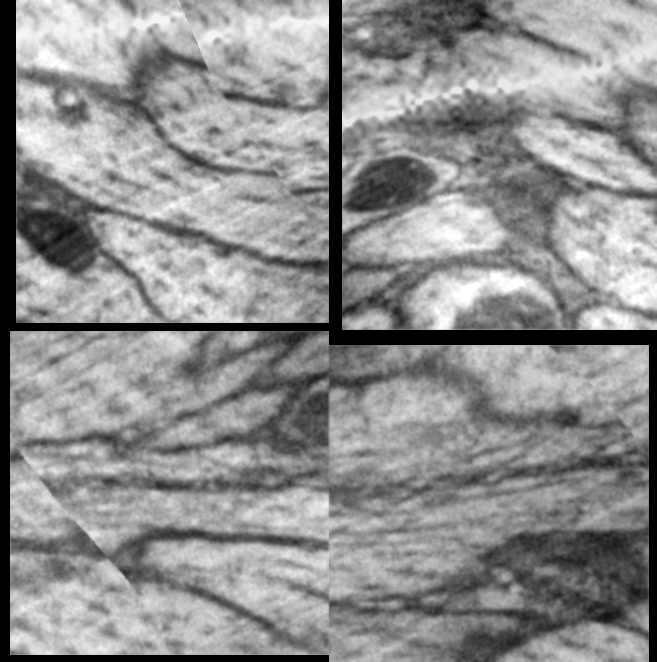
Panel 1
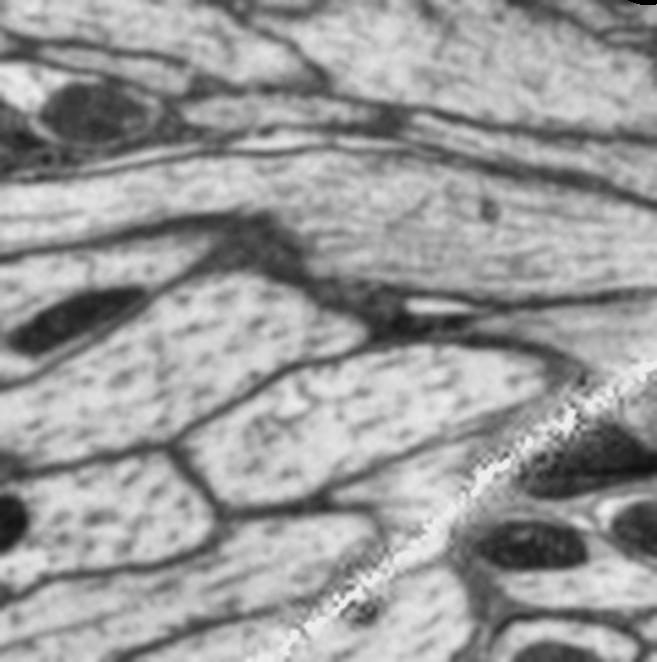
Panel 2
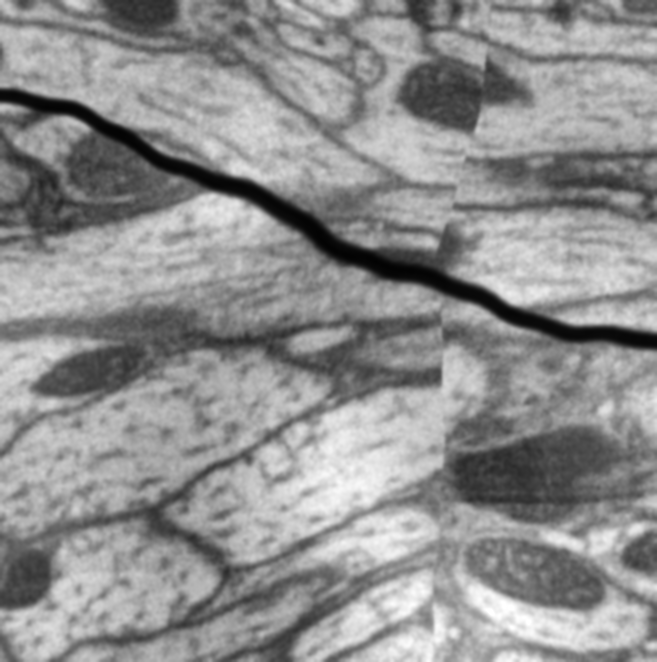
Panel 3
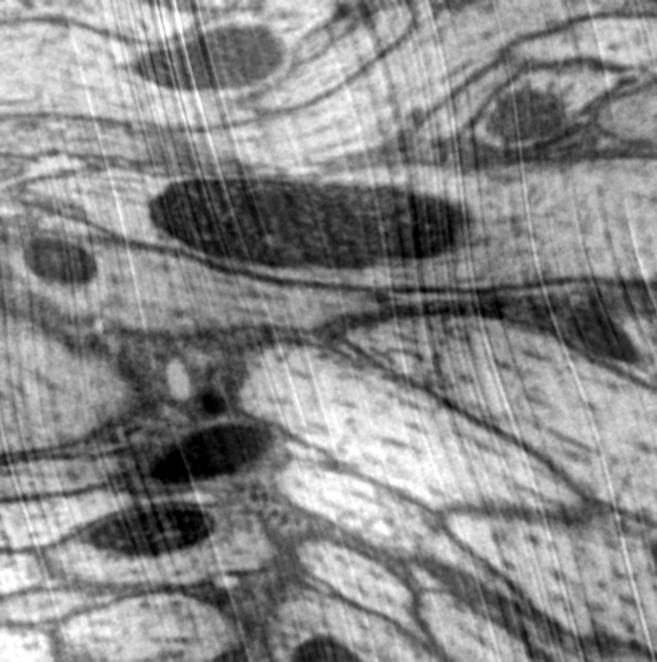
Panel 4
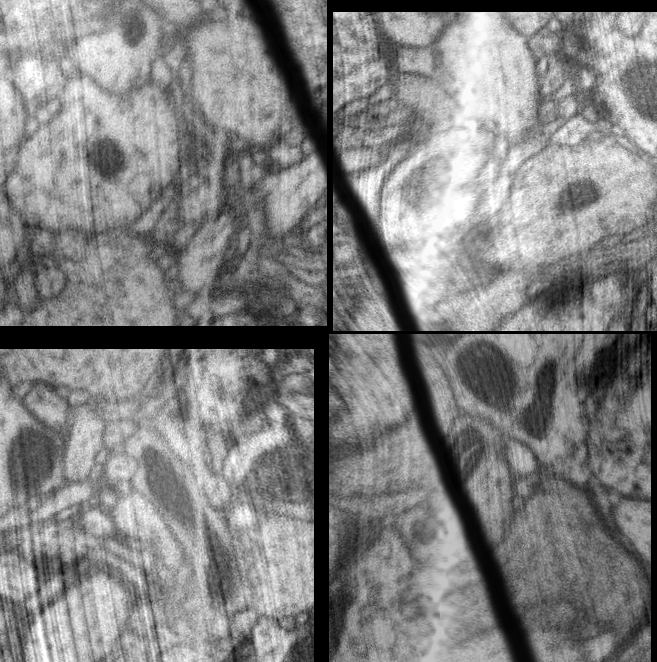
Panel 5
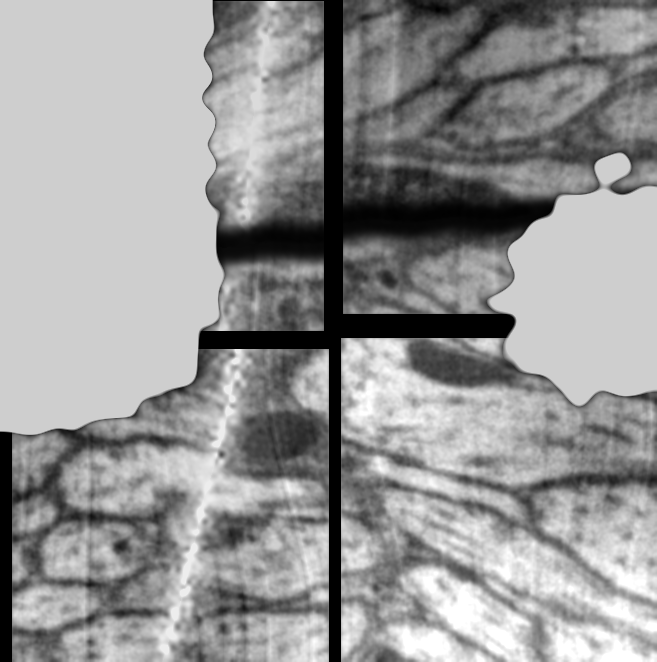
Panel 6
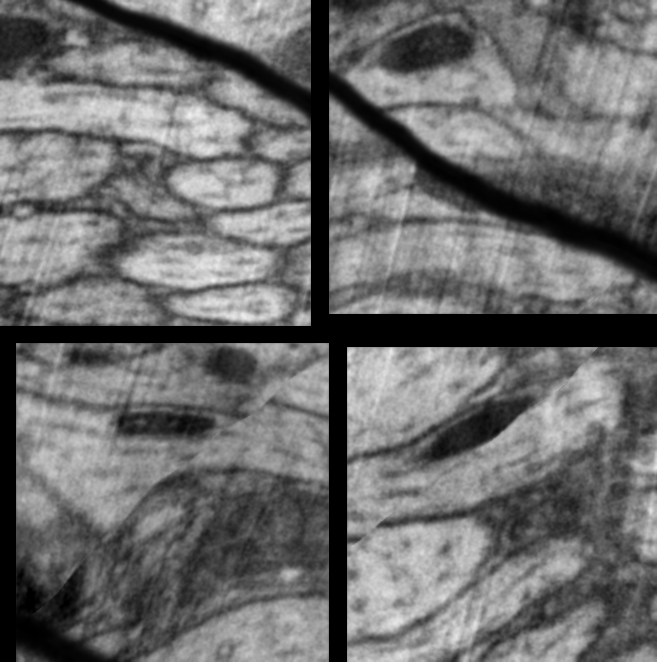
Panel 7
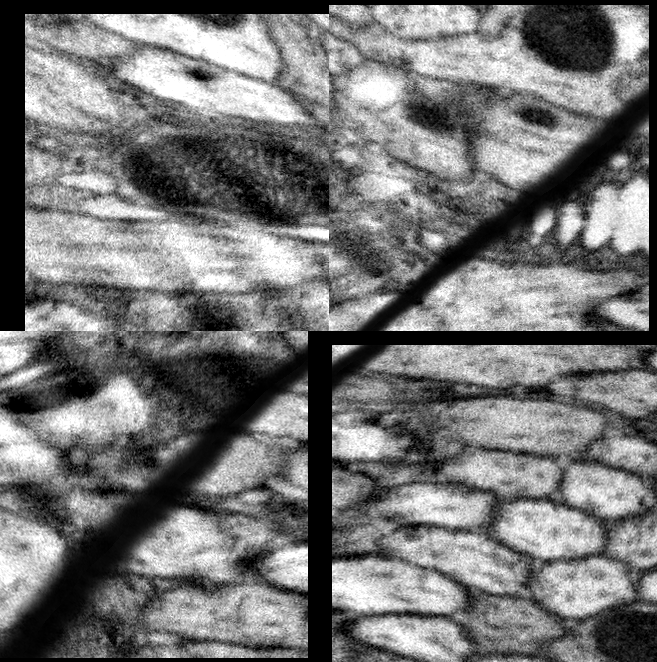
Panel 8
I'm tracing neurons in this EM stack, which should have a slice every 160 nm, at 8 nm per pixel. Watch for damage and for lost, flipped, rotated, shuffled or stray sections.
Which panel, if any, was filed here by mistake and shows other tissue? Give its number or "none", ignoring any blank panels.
5

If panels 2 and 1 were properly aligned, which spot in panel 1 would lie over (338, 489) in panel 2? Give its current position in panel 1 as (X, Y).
(51, 91)

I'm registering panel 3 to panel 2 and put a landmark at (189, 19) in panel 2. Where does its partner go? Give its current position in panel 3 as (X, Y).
(166, 80)

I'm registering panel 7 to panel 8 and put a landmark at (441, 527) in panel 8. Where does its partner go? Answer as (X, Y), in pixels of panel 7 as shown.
(184, 202)

